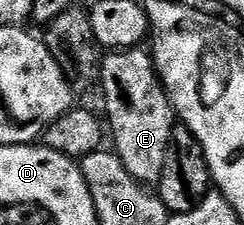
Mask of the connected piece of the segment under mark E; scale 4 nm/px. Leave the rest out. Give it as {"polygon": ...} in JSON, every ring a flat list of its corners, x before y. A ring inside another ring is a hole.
{"polygon":[[135,49,132,51,111,51,102,60,102,78,100,92,106,98,106,115,108,131,112,136,113,150,124,161,124,169,132,173,137,183,156,185,164,173,164,161,170,152,170,138,176,126,176,112,170,104,170,96,154,66,154,56,149,50]]}

